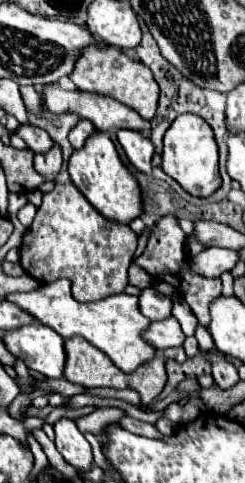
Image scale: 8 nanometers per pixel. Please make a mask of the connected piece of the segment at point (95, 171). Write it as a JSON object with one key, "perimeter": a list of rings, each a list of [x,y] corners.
{"perimeter":[[[96,132],[88,138],[82,150],[76,150],[68,162],[68,174],[74,186],[88,198],[88,202],[108,220],[118,224],[130,224],[138,218],[142,210],[142,196],[140,186],[132,172],[122,164],[110,136],[106,132]]]}

